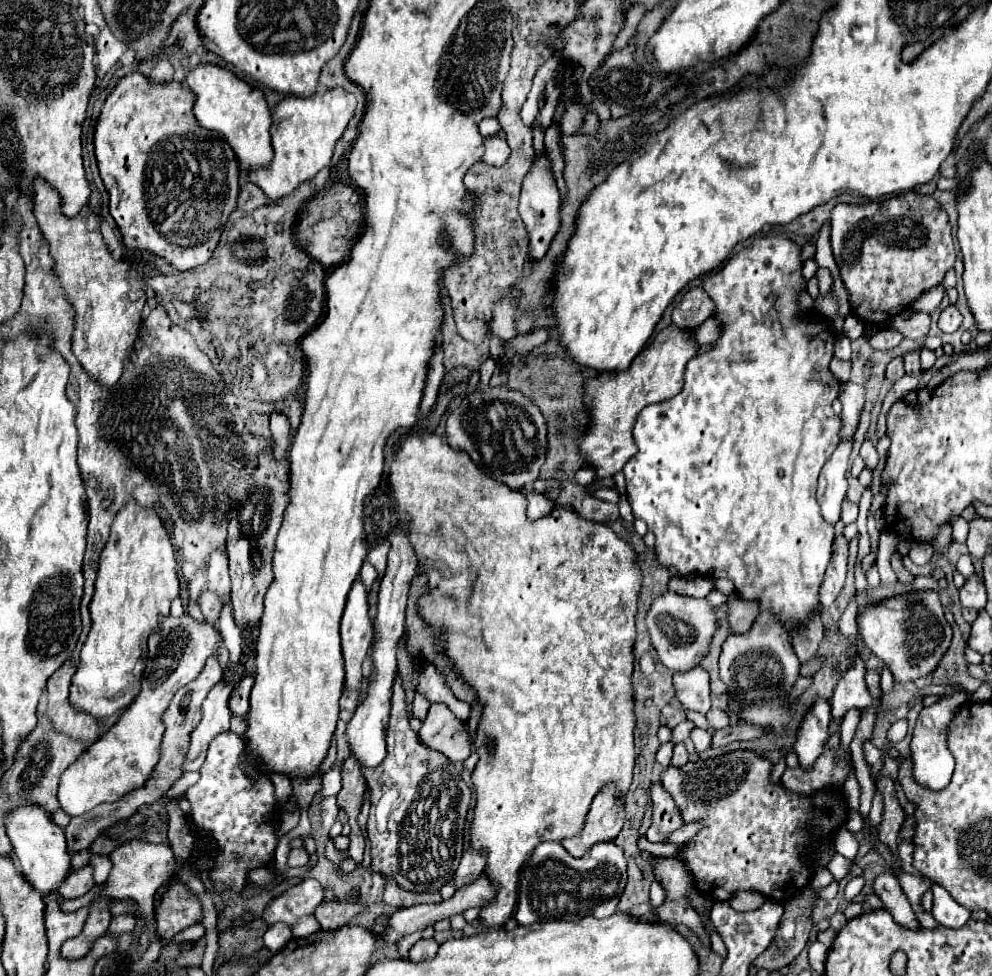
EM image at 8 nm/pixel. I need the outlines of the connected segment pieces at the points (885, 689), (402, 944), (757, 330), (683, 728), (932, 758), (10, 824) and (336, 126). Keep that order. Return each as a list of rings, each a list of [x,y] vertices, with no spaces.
[[[885,666],[882,668],[880,678],[880,688],[883,698],[890,694],[893,686],[894,686],[893,675],[891,674],[890,670]]]
[[[414,932],[414,934],[410,934],[410,936],[404,936],[404,938],[398,942],[398,952],[400,952],[402,958],[406,958],[410,946],[412,946],[418,938],[422,938],[422,932]]]
[[[764,236],[756,238],[750,248],[742,248],[738,254],[734,254],[720,272],[708,276],[704,282],[704,290],[710,294],[710,298],[716,302],[718,314],[724,332],[722,338],[714,344],[710,352],[704,352],[688,362],[686,366],[686,382],[684,390],[676,394],[670,400],[664,400],[660,404],[646,406],[636,420],[634,426],[634,440],[638,446],[638,452],[626,462],[624,476],[626,476],[626,494],[628,502],[632,506],[634,518],[640,518],[648,524],[648,528],[656,536],[656,556],[658,562],[672,570],[674,574],[692,574],[692,572],[710,572],[716,578],[730,578],[736,586],[736,594],[746,600],[760,600],[760,608],[772,610],[776,616],[782,618],[784,626],[788,630],[804,626],[814,610],[818,608],[818,588],[824,578],[826,566],[830,564],[832,556],[832,540],[834,540],[834,526],[822,522],[822,512],[816,500],[818,490],[818,474],[830,454],[834,452],[836,444],[840,442],[840,428],[842,422],[832,410],[832,402],[840,394],[840,382],[830,372],[828,364],[834,356],[834,332],[830,328],[830,322],[822,316],[800,316],[798,308],[798,292],[806,288],[806,280],[802,278],[802,262],[800,262],[800,246],[784,236]]]
[[[684,720],[684,722],[680,722],[680,724],[678,724],[678,726],[672,730],[672,744],[684,742],[684,740],[690,736],[692,728],[694,728],[694,722],[690,722],[690,720]]]
[[[952,690],[950,694],[942,694],[940,700],[934,702],[932,706],[926,706],[920,710],[920,716],[918,716],[918,722],[914,728],[914,736],[910,742],[912,776],[920,786],[938,792],[950,784],[950,778],[954,772],[954,756],[946,748],[946,734],[950,732],[950,722],[954,722],[954,714],[958,714],[960,706],[964,706],[968,700],[970,698],[964,690]]]
[[[32,802],[14,806],[6,814],[4,824],[6,824],[6,834],[10,836],[14,846],[14,856],[18,858],[20,868],[24,876],[32,882],[32,886],[42,894],[58,890],[70,872],[70,854],[66,852],[64,830],[52,822],[50,814],[46,814]]]
[[[332,88],[324,92],[316,92],[312,96],[286,96],[272,114],[272,146],[274,160],[248,174],[248,180],[264,190],[270,200],[282,198],[296,190],[302,182],[314,178],[316,172],[326,168],[332,160],[334,146],[346,130],[350,118],[354,116],[356,98],[354,94]]]

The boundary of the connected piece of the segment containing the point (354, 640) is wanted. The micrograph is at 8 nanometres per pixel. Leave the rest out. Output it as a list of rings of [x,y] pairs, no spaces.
[[[360,578],[354,582],[342,616],[342,652],[346,662],[346,688],[358,690],[362,680],[362,662],[374,638],[374,624],[368,614],[366,586]]]

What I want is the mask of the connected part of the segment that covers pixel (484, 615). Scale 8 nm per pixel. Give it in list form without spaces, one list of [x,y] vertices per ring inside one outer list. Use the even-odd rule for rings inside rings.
[[[424,434],[424,436],[406,436],[398,444],[398,452],[394,456],[392,468],[390,468],[390,490],[392,500],[396,502],[396,516],[398,522],[404,518],[410,518],[408,536],[410,542],[418,554],[418,566],[426,570],[430,594],[420,598],[420,616],[428,620],[436,632],[442,632],[444,646],[448,652],[448,658],[454,662],[454,666],[460,670],[462,678],[476,690],[478,698],[484,702],[484,712],[480,718],[480,724],[476,728],[474,736],[474,752],[480,754],[480,760],[472,772],[472,782],[476,788],[476,816],[472,824],[470,834],[470,846],[472,848],[486,848],[488,850],[488,862],[486,862],[486,874],[494,878],[500,884],[500,890],[496,894],[496,900],[482,908],[480,920],[488,926],[502,926],[514,906],[516,906],[516,884],[518,874],[526,858],[532,854],[532,850],[544,842],[554,840],[560,842],[564,836],[576,834],[583,828],[586,812],[590,808],[592,798],[604,788],[604,784],[614,782],[620,788],[620,796],[626,796],[630,780],[632,780],[632,768],[634,768],[634,690],[632,690],[632,670],[634,670],[634,640],[636,640],[636,624],[634,616],[638,610],[638,596],[642,588],[642,572],[638,568],[638,552],[622,540],[610,526],[590,522],[580,518],[570,506],[556,506],[548,516],[538,520],[528,520],[526,516],[526,496],[518,490],[510,490],[506,484],[496,482],[492,478],[486,478],[486,474],[474,466],[474,462],[464,452],[456,452],[448,446],[448,442],[436,434]]]

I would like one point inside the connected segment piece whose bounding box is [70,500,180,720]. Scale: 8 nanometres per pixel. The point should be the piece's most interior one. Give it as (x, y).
(137, 580)

